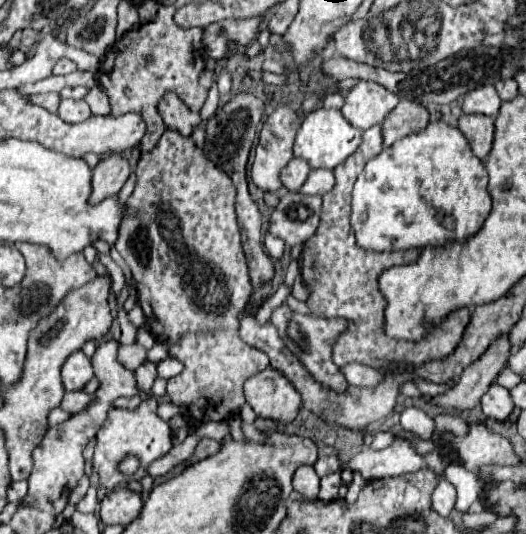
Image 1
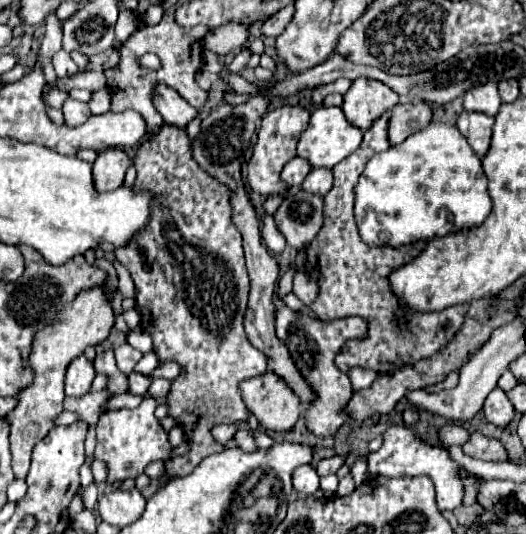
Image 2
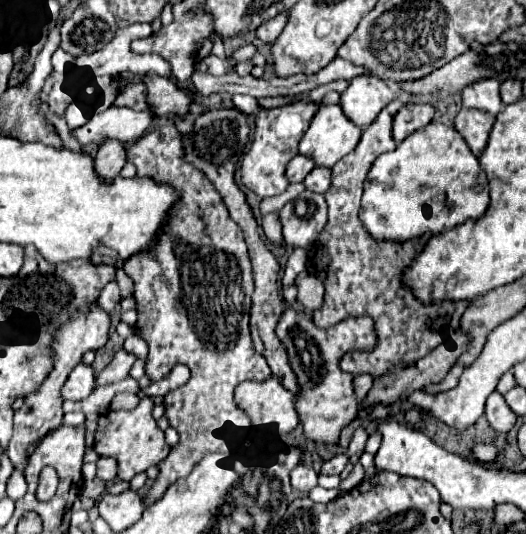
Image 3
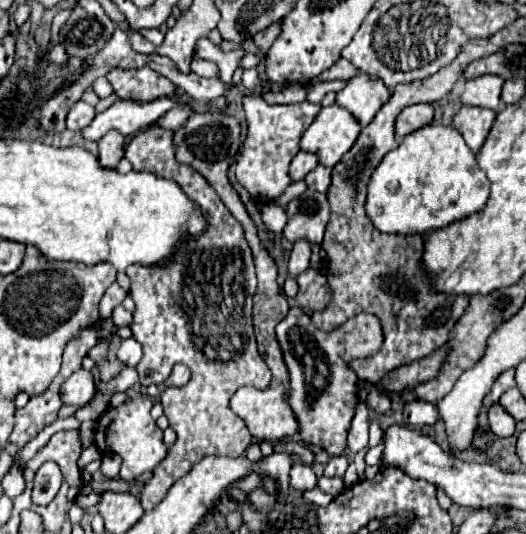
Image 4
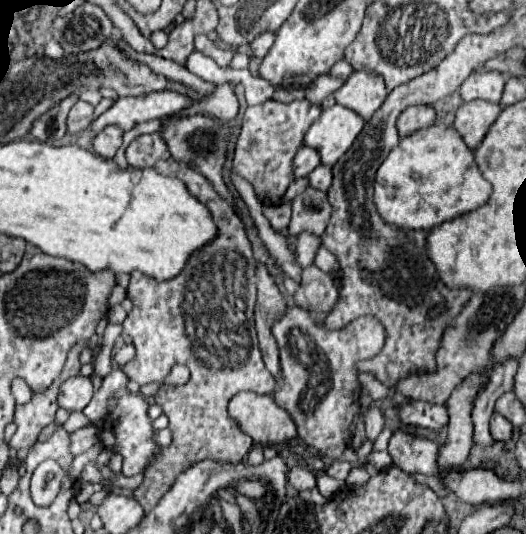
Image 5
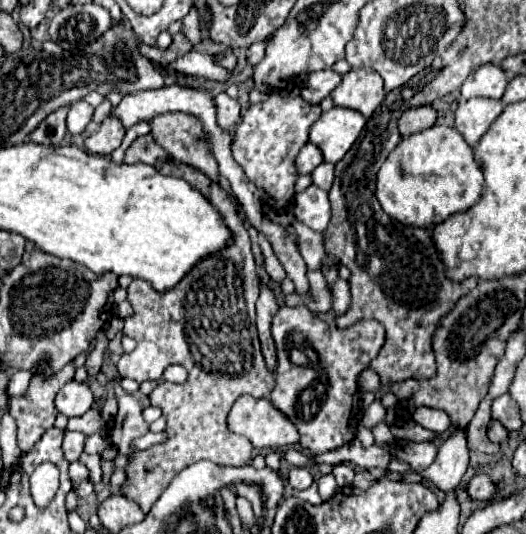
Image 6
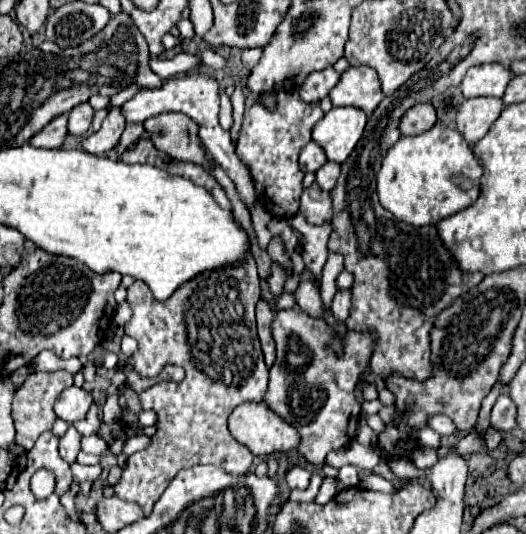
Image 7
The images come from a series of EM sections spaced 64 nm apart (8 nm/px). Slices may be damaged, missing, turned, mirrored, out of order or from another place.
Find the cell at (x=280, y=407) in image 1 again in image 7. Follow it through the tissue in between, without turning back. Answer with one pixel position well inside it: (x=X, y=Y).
(x=254, y=425)

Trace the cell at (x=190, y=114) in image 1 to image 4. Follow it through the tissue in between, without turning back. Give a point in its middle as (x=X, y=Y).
(x=142, y=84)

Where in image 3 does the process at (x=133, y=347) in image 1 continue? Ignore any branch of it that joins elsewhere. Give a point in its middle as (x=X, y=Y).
(x=118, y=370)

